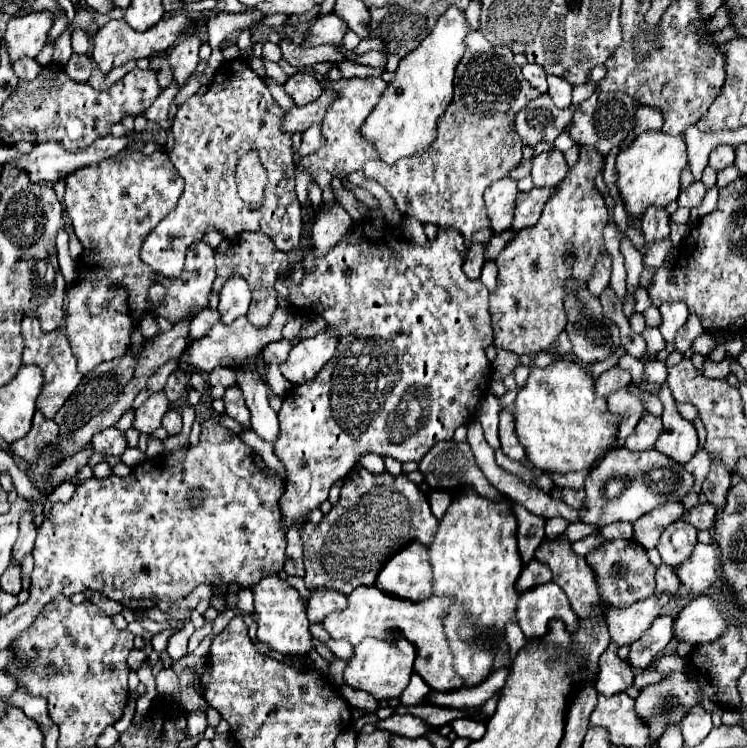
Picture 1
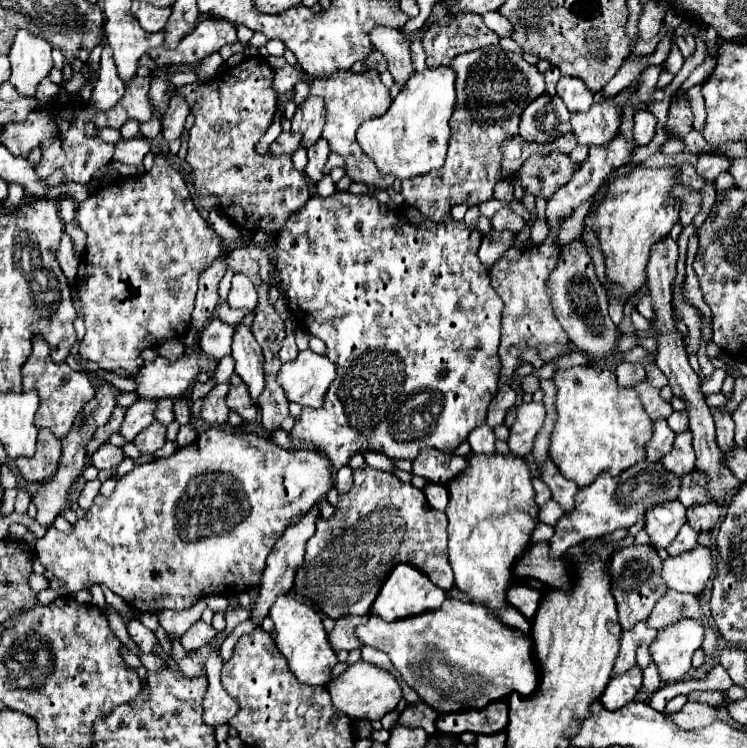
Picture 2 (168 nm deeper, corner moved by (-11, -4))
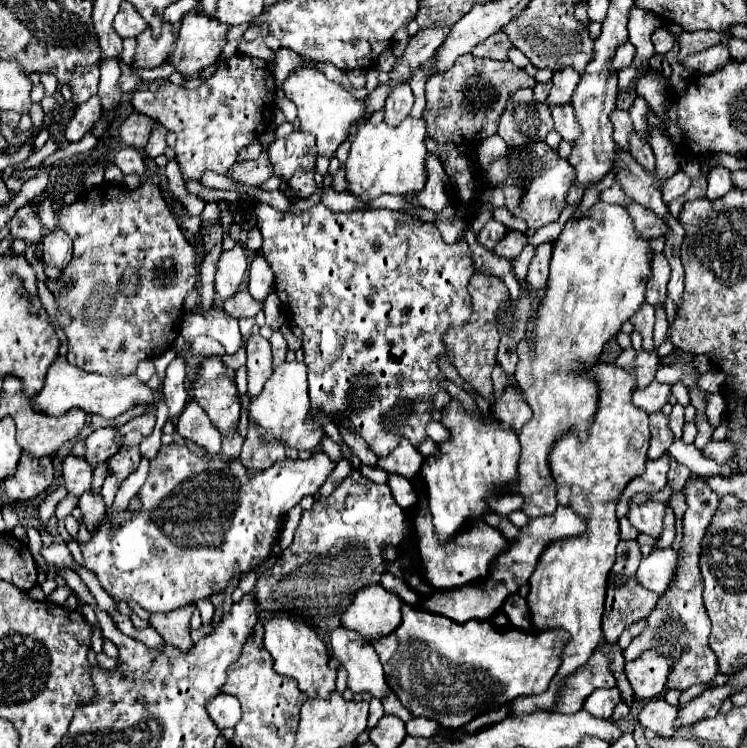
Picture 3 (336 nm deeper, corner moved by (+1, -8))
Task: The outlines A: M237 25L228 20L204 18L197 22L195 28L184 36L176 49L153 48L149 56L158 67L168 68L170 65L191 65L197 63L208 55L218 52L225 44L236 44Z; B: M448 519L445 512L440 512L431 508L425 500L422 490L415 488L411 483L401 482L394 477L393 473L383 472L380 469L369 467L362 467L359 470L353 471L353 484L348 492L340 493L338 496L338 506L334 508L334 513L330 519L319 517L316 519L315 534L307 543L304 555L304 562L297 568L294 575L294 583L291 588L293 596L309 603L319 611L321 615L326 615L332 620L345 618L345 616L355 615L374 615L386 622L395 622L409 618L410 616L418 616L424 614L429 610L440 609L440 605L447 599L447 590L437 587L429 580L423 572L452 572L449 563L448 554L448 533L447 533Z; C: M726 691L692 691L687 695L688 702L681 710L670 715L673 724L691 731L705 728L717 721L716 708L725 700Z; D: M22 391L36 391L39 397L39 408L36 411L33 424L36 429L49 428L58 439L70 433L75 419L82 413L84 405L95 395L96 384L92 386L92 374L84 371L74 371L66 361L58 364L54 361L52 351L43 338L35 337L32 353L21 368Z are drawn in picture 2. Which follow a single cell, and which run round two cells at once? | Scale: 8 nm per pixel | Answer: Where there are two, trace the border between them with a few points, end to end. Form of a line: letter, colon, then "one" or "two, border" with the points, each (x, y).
A: one
B: two, border (422, 572), (408, 563), (398, 563), (379, 587), (379, 591), (368, 610), (369, 614)
C: two, border (688, 701), (709, 703), (715, 708)
D: one

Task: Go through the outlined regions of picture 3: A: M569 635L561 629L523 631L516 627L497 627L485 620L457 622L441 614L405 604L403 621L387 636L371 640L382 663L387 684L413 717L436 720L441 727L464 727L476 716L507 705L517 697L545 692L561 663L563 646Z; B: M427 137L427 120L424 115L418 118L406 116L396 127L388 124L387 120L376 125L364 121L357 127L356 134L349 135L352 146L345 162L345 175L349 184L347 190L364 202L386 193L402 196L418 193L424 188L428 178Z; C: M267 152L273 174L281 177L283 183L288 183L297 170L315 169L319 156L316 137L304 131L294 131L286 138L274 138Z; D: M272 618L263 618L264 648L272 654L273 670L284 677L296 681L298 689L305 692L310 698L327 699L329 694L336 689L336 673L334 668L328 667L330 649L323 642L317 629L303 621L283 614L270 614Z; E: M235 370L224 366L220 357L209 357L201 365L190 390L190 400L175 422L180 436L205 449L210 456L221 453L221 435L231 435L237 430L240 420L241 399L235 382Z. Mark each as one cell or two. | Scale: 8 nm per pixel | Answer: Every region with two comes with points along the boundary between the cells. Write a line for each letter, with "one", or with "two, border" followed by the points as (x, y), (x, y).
A: one
B: one
C: one
D: one
E: two, border (190, 399), (192, 398), (201, 407), (221, 434)

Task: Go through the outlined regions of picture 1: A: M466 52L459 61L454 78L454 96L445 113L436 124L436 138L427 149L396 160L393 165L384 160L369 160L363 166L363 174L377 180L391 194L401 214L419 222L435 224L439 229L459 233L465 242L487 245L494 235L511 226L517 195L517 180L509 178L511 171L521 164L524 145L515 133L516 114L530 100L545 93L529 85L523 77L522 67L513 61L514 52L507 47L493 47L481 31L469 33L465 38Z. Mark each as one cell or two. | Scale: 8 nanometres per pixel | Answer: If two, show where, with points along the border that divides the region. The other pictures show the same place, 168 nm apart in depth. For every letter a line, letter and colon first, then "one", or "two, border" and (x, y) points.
A: two, border (508, 177), (496, 179), (483, 192), (486, 212), (494, 234)

